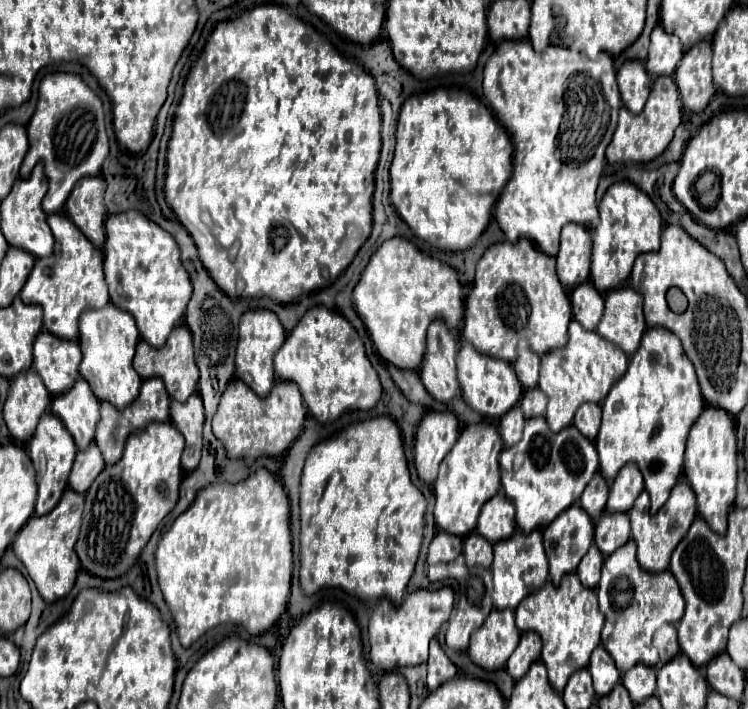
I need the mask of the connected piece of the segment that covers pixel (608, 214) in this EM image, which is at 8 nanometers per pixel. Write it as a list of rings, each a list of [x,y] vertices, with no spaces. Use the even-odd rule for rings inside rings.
[[[612,183],[602,197],[600,221],[592,231],[590,277],[594,287],[602,293],[620,287],[628,279],[636,255],[660,249],[660,231],[662,217],[654,201],[632,183]]]

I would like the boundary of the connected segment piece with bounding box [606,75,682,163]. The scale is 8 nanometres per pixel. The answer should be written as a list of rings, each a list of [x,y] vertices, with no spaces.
[[[662,75],[654,79],[650,97],[642,109],[642,113],[632,115],[626,107],[620,107],[620,117],[618,117],[618,127],[614,131],[614,137],[606,149],[606,159],[610,163],[642,163],[642,161],[652,161],[658,157],[670,139],[674,137],[676,127],[682,121],[682,101],[676,89],[676,83],[672,75]]]

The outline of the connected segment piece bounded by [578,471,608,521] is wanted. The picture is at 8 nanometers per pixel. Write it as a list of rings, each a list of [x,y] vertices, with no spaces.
[[[596,471],[594,479],[590,481],[590,487],[586,487],[586,491],[582,493],[582,499],[578,503],[592,517],[592,521],[596,521],[604,513],[606,499],[608,499],[608,483]]]

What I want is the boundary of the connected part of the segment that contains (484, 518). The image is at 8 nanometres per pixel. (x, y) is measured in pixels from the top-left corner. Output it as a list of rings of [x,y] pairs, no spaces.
[[[502,493],[494,495],[486,507],[482,507],[482,515],[478,517],[476,531],[486,537],[490,543],[510,537],[516,531],[514,523],[514,505]]]

